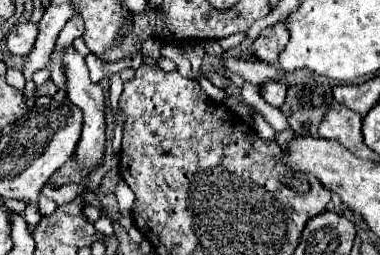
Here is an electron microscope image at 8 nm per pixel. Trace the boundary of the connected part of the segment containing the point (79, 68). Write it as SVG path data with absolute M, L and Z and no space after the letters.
M68 48L64 52L64 64L68 68L68 100L72 104L76 104L84 114L82 136L80 136L80 142L76 146L76 156L78 156L78 162L84 166L84 170L90 170L90 168L100 164L104 144L106 144L106 134L104 134L104 128L106 128L106 124L104 124L104 92L102 92L102 88L98 84L90 82L86 62L78 52L74 52L74 48Z

